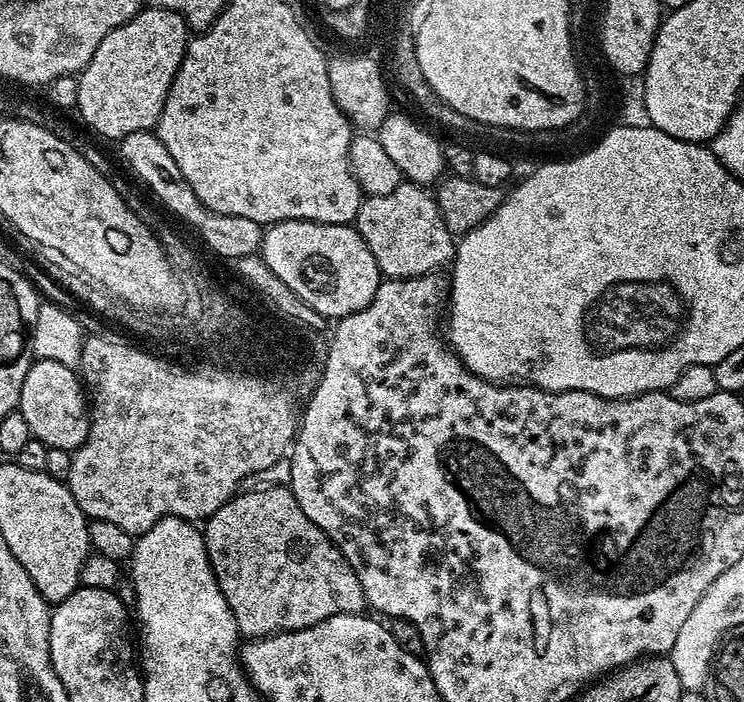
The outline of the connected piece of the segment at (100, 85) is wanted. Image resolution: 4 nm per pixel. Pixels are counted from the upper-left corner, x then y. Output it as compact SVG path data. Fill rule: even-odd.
M147 6L141 7L134 18L130 18L122 26L110 30L102 42L98 42L98 50L94 50L94 58L78 76L78 102L75 111L97 132L108 140L119 142L126 134L146 132L155 129L158 118L162 114L162 106L168 97L170 86L178 74L178 66L188 49L190 29L186 21L174 10L158 10Z

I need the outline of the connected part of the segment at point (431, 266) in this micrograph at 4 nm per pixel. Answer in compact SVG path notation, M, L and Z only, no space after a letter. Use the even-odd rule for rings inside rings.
M401 182L390 194L365 195L358 206L354 227L362 242L370 246L370 254L374 254L374 262L378 262L384 278L427 276L456 259L457 241L446 222L442 222L435 195L418 184Z

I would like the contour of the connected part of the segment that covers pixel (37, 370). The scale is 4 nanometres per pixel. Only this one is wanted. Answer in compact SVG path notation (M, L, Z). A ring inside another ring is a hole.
M36 360L22 382L22 394L18 411L26 418L33 440L41 440L46 447L73 453L84 445L88 436L90 404L86 399L86 389L76 368L62 362Z

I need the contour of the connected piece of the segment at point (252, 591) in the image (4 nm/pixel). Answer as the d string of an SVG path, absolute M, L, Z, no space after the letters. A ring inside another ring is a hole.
M291 487L241 491L208 517L202 531L214 578L232 607L241 637L297 632L331 616L365 611L358 574L335 542L306 518Z

